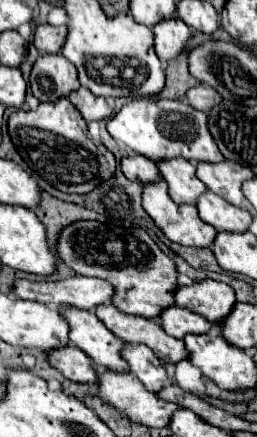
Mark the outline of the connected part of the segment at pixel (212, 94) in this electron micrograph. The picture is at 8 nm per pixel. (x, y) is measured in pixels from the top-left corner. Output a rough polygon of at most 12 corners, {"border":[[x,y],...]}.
{"border":[[211,86],[191,88],[187,100],[193,108],[209,112],[223,102]]}

